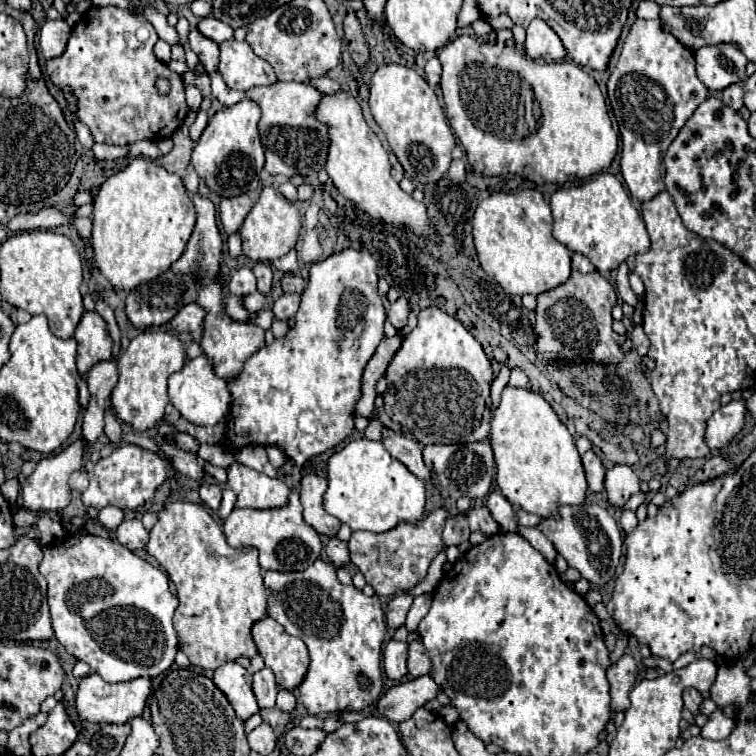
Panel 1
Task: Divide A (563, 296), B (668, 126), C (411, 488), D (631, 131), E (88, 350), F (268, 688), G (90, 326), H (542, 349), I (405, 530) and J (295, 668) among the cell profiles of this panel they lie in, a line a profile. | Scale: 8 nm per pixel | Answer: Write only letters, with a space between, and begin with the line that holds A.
A H
B D
C
E G
F
I
J

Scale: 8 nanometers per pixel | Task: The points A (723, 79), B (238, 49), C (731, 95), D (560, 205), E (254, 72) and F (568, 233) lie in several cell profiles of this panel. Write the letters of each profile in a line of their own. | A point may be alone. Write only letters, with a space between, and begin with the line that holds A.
A
B E
C
D F

